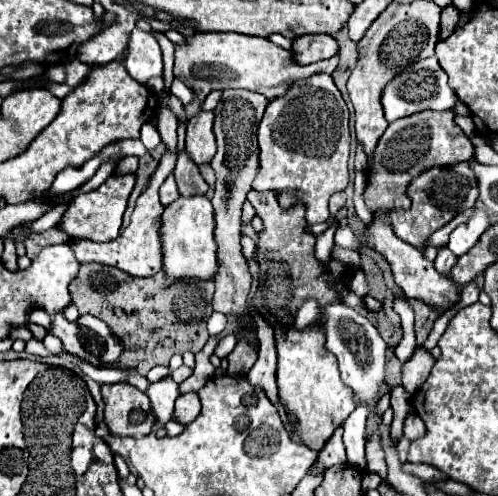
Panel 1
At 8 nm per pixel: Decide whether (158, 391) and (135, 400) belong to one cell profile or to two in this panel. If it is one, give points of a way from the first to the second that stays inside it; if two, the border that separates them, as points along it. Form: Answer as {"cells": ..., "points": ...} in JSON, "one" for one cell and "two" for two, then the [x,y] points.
{"cells":"two","points":[[146,392],[148,399],[151,403],[152,411],[155,413],[156,416],[157,428]]}

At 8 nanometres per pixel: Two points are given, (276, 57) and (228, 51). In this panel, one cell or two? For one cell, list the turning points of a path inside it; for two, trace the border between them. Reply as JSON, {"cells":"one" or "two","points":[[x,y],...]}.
{"cells":"one","points":[[272,53]]}

